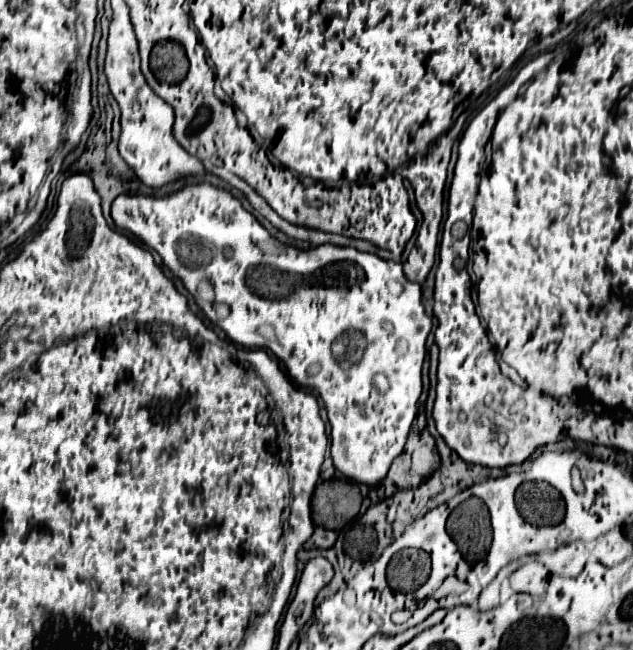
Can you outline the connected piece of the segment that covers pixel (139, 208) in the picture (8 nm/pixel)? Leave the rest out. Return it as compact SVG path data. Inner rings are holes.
M202 181L202 183L190 183L190 185L182 185L182 189L178 189L178 191L174 191L174 193L170 193L170 195L164 195L164 197L158 197L158 195L154 194L145 194L145 193L123 193L118 195L116 199L114 199L112 203L112 219L114 221L114 225L118 227L118 229L124 229L124 231L130 231L130 233L134 233L138 239L142 239L148 247L154 247L154 251L162 257L162 261L164 261L164 265L184 283L184 287L188 289L188 293L192 293L194 295L194 299L196 299L196 303L198 303L198 307L206 313L206 317L212 321L212 323L216 323L220 329L224 329L224 333L234 341L234 343L238 343L238 345L244 345L244 347L258 347L258 349L270 349L280 361L284 361L284 365L288 367L288 373L292 375L292 379L296 379L296 383L300 383L300 385L308 385L308 387L314 387L316 391L318 391L318 395L322 397L322 401L324 401L324 405L326 405L327 416L329 420L329 424L332 425L332 433L330 433L330 445L331 445L331 456L334 459L334 467L340 471L340 473L344 473L348 479L354 479L354 481L358 481L358 483L366 483L368 487L374 487L376 483L380 483L382 479L384 479L384 475L388 473L388 469L390 469L390 463L392 463L392 459L394 457L398 457L402 451L404 451L404 445L406 445L406 437L408 437L408 431L410 431L410 425L412 425L412 421L414 421L414 417L416 417L416 401L418 401L418 397L420 397L420 391L422 391L422 363L424 363L424 357L426 357L426 337L428 337L428 333L430 333L430 329L432 329L432 319L426 315L426 311L424 311L424 307L422 307L422 293L420 293L420 285L418 283L412 283L412 281L408 281L406 277L404 277L404 273L402 273L402 265L398 265L398 263L394 263L394 261L384 261L384 259L380 259L380 257L376 257L376 255L372 255L372 253L362 253L362 251L358 251L358 249L352 249L352 247L332 247L332 245L320 245L320 247L312 247L312 249L308 249L308 251L300 251L300 249L294 249L294 247L288 247L288 245L282 245L280 241L276 241L258 221L256 221L256 217L254 215L250 215L242 205L240 205L240 201L238 199L234 199L228 191L224 191L224 189L220 189L220 187L214 187L214 185L210 185L210 183L206 183L206 181ZM204 279L208 279L210 281L210 285L212 285L212 289L214 289L214 301L212 303L208 303L208 301L204 301L200 295L198 295L198 285L204 281ZM216 303L226 303L228 305L228 309L230 309L230 313L228 313L228 317L224 317L224 319L218 319L218 315L216 315ZM348 329L354 329L354 331L362 331L364 333L364 337L366 337L366 347L364 347L364 341L362 339L354 339L354 333L346 333L344 337L340 337L336 343L334 343L334 339L338 337L338 335L342 335L344 331L348 331ZM332 343L334 343L334 353L336 353L336 357L340 357L342 359L342 363L344 365L350 365L352 361L350 361L350 355L352 355L352 351L358 347L360 351L358 353L362 353L362 359L358 361L358 363L354 363L350 369L342 369L340 367L340 363L334 359L334 353L332 353ZM374 375L386 375L386 379L388 379L388 383L390 383L390 387L388 387L388 391L384 391L384 393L380 393L378 389L376 389L376 385L374 385Z

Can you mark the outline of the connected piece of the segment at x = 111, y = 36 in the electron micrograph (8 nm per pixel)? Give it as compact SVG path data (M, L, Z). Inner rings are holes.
M108 33L108 51L104 61L104 75L108 79L108 87L122 111L122 135L120 135L120 155L130 165L130 169L138 175L138 179L148 187L162 187L170 181L176 181L184 175L204 173L202 163L188 155L172 137L174 111L162 101L146 83L140 71L140 55L138 41L134 33Z

